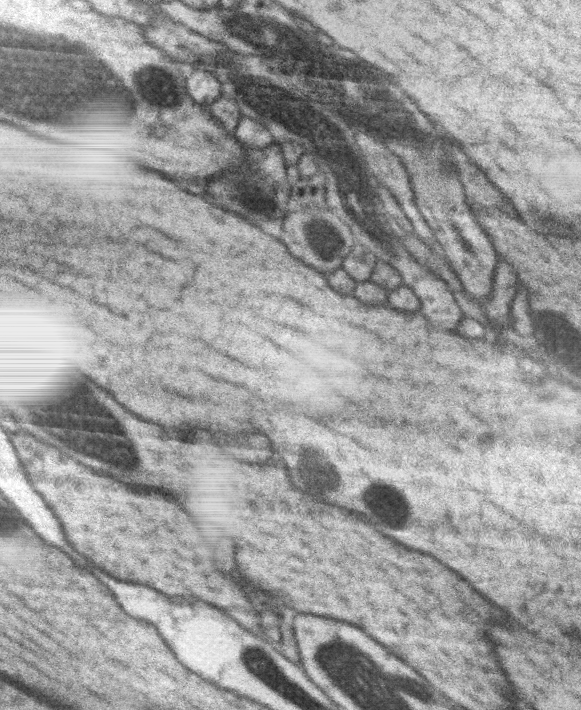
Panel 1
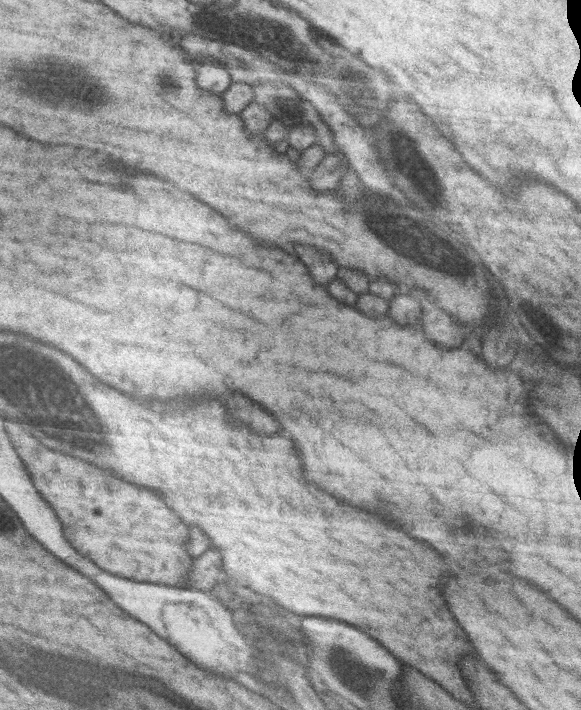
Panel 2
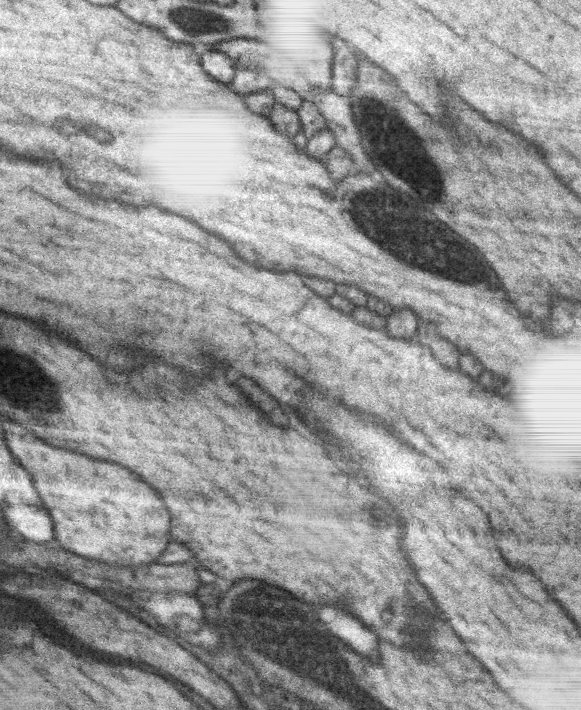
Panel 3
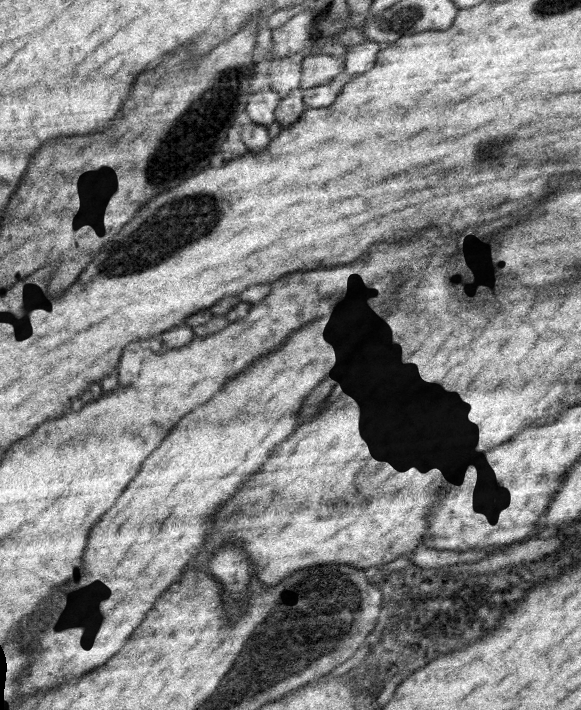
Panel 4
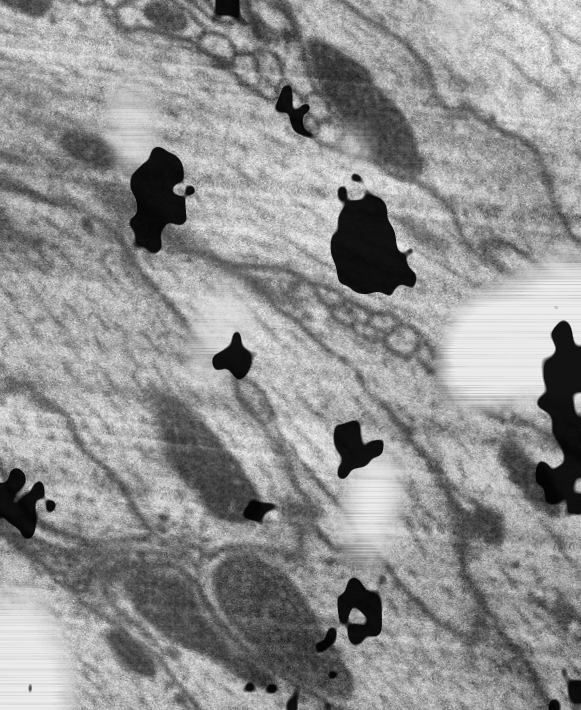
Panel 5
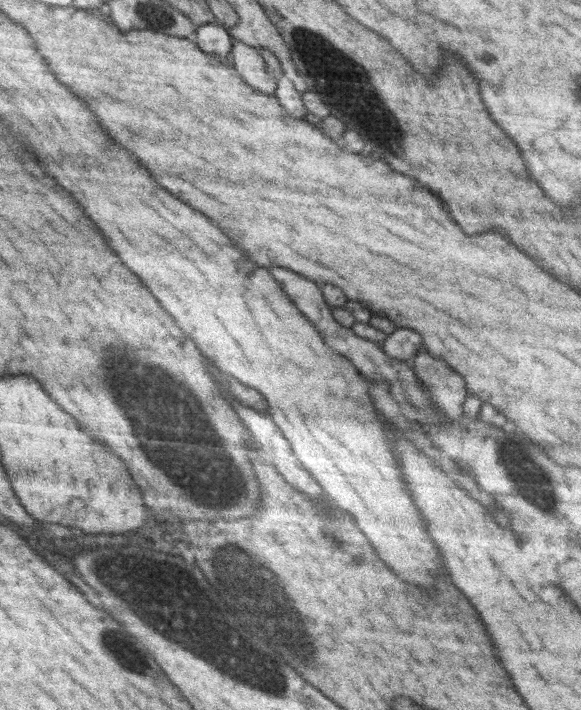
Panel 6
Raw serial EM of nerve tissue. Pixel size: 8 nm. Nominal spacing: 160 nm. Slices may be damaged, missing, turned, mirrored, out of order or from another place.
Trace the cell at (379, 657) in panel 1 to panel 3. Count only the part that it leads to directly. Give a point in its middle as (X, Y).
(352, 632)

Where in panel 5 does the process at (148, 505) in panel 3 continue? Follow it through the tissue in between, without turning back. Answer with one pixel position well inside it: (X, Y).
(45, 467)

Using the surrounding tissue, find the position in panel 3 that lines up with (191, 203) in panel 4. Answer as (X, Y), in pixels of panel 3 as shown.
(389, 203)

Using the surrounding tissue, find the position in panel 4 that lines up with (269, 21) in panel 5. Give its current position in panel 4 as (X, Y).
(311, 21)

